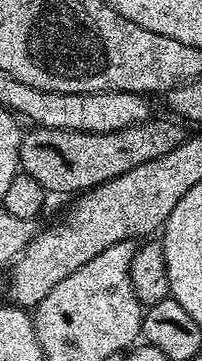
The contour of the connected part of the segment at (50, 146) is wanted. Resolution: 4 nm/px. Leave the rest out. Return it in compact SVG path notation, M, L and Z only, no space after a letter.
M152 119L108 133L70 133L64 129L35 127L30 130L32 133L22 134L19 143L19 168L37 179L37 183L41 183L48 194L85 193L117 175L125 175L125 171L133 171L133 167L141 167L141 163L149 163L153 159L161 159L161 155L169 155L169 151L176 149L185 139L182 129L184 126L171 121Z

